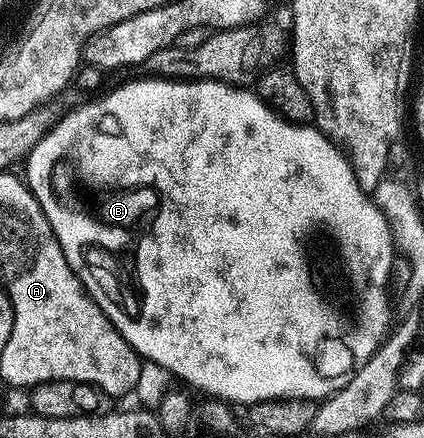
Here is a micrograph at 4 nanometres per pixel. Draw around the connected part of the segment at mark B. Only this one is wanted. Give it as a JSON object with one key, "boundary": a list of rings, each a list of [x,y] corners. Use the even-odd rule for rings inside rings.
{"boundary":[[[145,79],[149,81],[129,81],[126,85],[121,85],[118,89],[110,91],[106,97],[101,97],[98,101],[89,101],[86,105],[78,104],[70,108],[64,117],[59,118],[52,125],[43,139],[35,143],[35,147],[29,152],[27,160],[24,162],[24,180],[29,186],[29,190],[35,195],[67,263],[75,271],[75,275],[85,284],[85,290],[95,299],[95,303],[111,319],[111,323],[127,339],[129,346],[134,349],[137,356],[159,363],[159,367],[167,367],[167,371],[172,373],[178,382],[186,381],[189,385],[194,385],[197,389],[202,389],[203,394],[210,398],[220,398],[224,402],[236,403],[238,401],[242,407],[254,405],[257,401],[270,401],[276,397],[308,397],[310,399],[324,399],[338,388],[339,383],[354,372],[355,367],[360,367],[385,339],[389,325],[389,297],[387,286],[389,283],[389,272],[393,266],[395,250],[393,248],[393,236],[389,231],[389,224],[383,219],[377,206],[372,200],[357,186],[357,180],[353,175],[353,169],[349,166],[349,160],[344,153],[312,124],[294,125],[291,121],[286,121],[279,113],[274,113],[256,92],[245,87],[234,87],[225,85],[221,81],[170,81],[168,79]]]}

